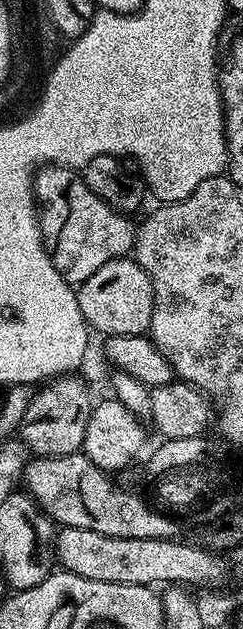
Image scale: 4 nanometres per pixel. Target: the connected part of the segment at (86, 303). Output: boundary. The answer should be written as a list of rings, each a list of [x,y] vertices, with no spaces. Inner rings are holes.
[[[135,259],[111,260],[106,266],[101,266],[86,278],[86,282],[79,285],[76,297],[78,306],[82,310],[84,320],[93,333],[104,332],[105,337],[117,336],[118,334],[134,334],[143,336],[152,327],[152,315],[154,314],[154,290],[146,270],[136,263]]]

